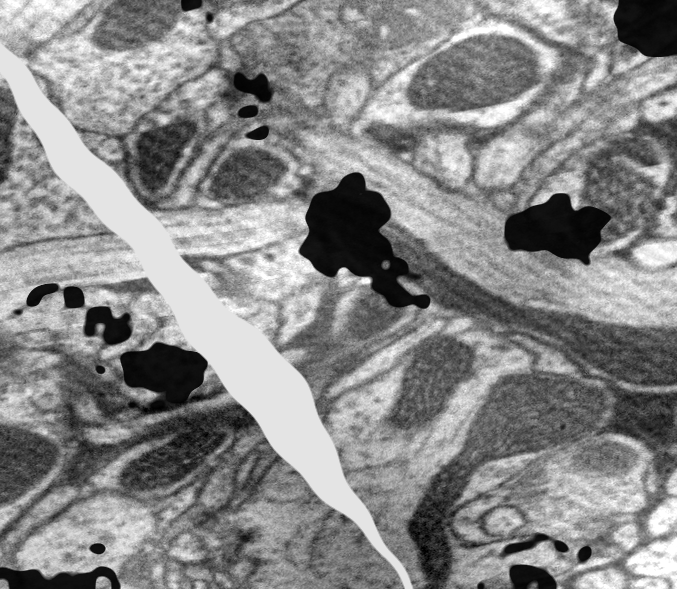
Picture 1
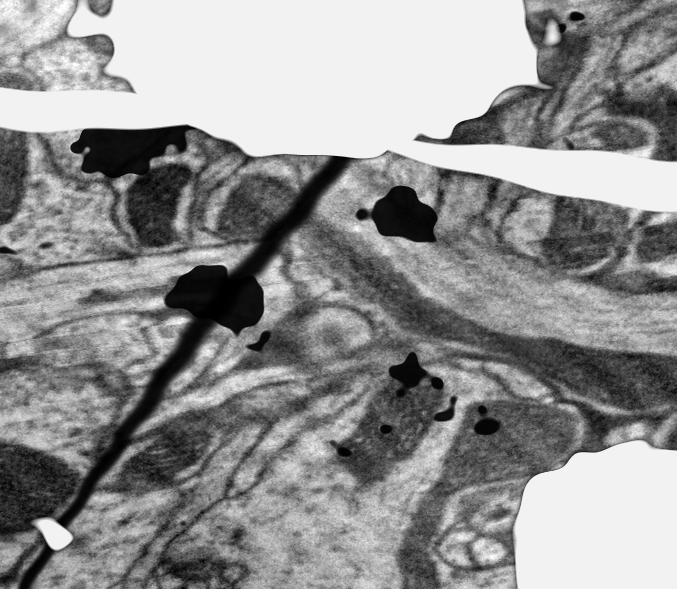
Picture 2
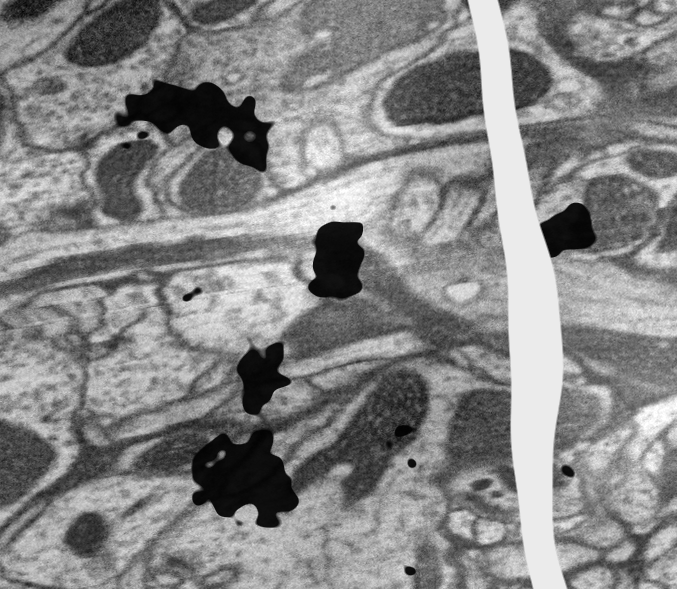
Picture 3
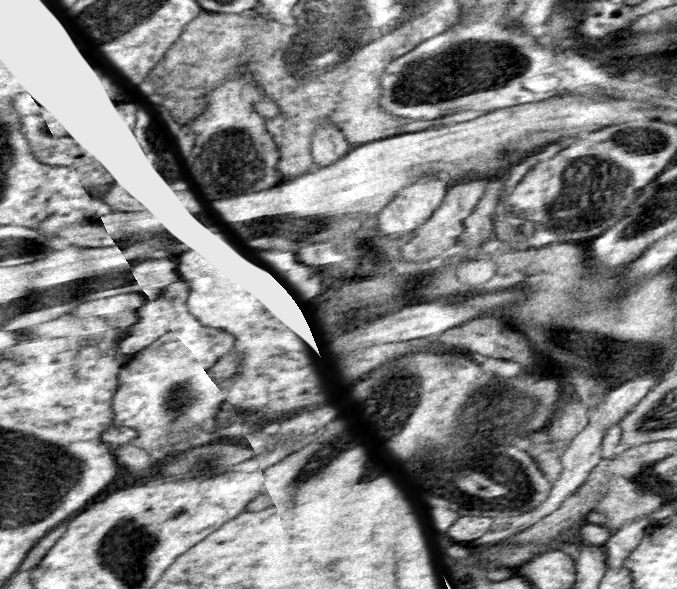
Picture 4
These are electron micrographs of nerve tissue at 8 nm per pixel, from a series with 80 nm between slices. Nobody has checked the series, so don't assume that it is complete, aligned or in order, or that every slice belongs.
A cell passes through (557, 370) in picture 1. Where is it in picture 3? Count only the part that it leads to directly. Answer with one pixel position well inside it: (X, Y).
(496, 367)

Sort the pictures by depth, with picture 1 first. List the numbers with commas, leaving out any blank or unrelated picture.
1, 2, 3, 4

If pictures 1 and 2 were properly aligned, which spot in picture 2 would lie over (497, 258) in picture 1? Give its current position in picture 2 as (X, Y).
(469, 281)

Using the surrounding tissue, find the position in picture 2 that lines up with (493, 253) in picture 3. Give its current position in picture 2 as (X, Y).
(500, 263)

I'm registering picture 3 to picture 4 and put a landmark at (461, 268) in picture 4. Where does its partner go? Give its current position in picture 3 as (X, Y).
(450, 290)

